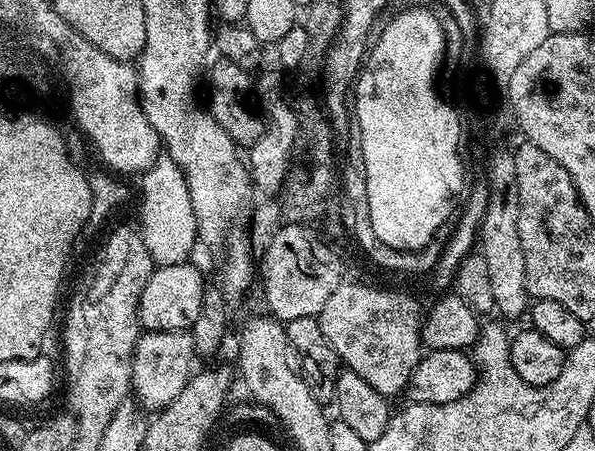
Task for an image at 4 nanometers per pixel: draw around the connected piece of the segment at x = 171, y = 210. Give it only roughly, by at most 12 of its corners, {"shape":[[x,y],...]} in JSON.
{"shape":[[159,157],[141,175],[139,219],[156,266],[197,244],[183,171]]}

